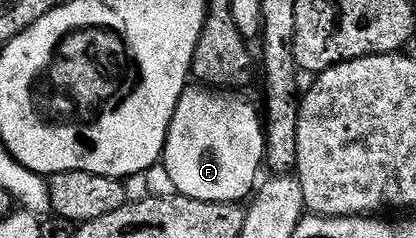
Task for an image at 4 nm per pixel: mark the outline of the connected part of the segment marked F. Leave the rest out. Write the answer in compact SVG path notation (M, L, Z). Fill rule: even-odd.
M189 84L182 92L162 155L177 194L194 200L240 204L257 189L256 177L266 162L262 114L236 94L239 93L207 84Z

